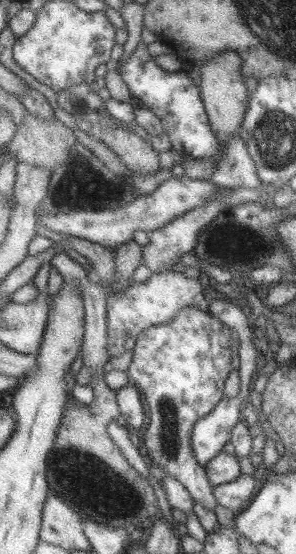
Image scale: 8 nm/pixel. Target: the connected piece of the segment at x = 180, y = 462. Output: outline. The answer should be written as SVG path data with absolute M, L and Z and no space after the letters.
M183 307L166 324L146 328L136 336L126 371L130 384L135 386L139 394L144 397L144 403L148 405L148 427L146 427L142 443L147 450L150 465L155 471L164 473L180 482L192 500L210 511L214 511L217 502L213 497L213 487L205 477L205 470L193 459L191 428L197 419L210 413L210 410L223 396L224 380L232 371L230 337L229 328L208 310Z

